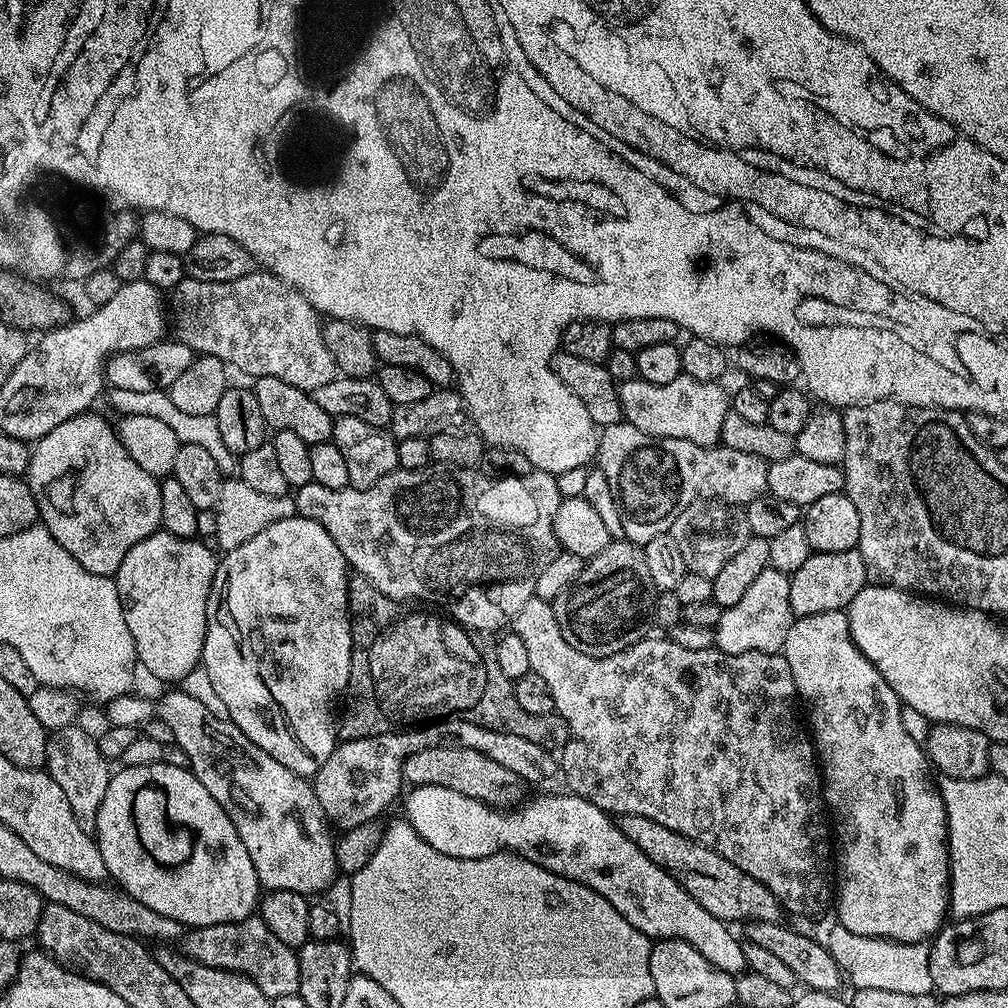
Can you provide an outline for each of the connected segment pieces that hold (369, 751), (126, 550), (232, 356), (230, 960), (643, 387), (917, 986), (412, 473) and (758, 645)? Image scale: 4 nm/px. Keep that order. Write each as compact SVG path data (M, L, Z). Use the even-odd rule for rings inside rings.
M440 718L425 723L415 730L393 730L381 736L363 736L357 740L348 738L337 743L336 748L322 762L314 777L316 797L325 817L337 829L347 830L354 826L371 824L396 800L404 784L404 763L410 754L430 746L458 746L466 750L478 750L506 770L514 770L524 780L525 785L544 784L557 779L558 760L538 742L518 738L518 734L506 734L478 726L474 722L455 718Z
M89 410L81 416L70 418L66 422L62 422L62 426L54 426L54 430L50 430L50 434L35 441L26 479L34 494L39 523L46 530L50 530L50 534L54 534L54 542L58 542L58 546L62 546L62 550L66 550L66 554L70 554L70 558L74 558L74 562L78 562L78 566L90 570L90 574L115 577L118 566L122 566L122 558L126 558L126 554L130 554L130 550L134 546L138 546L138 542L142 542L142 538L154 534L160 528L162 494L160 493L160 480L146 474L146 470L142 470L142 466L138 466L138 462L134 462L134 458L130 458L130 454L122 446L117 429L113 425L111 428L102 417L95 416L94 413L95 411Z
M253 270L230 282L184 279L177 288L171 289L170 320L174 328L176 324L175 339L190 346L193 353L218 358L226 366L245 372L249 378L282 378L282 382L290 382L290 386L298 386L298 390L311 393L318 390L318 386L326 386L326 382L335 380L338 375L334 358L326 346L321 313L299 290L267 270Z
M259 918L237 920L234 924L215 924L205 928L193 928L183 937L184 955L214 966L218 970L230 970L253 980L262 994L294 996L300 990L297 949L286 945L272 934Z
M683 374L674 378L674 382L666 382L666 386L639 378L626 380L618 388L623 419L657 438L678 438L711 448L720 444L726 414L730 410L730 392L724 386L720 382L698 382L698 378Z
M840 923L829 930L826 947L847 983L848 980L852 983L853 989L894 990L905 994L926 994L933 991L927 943L907 944L897 940L879 940L877 936L859 936Z
M429 466L422 470L406 470L399 467L396 471L386 474L386 478L378 478L374 486L366 490L358 490L354 487L343 488L342 490L330 490L321 484L307 484L295 489L294 499L296 511L307 520L318 522L330 538L342 550L344 559L359 575L365 576L368 583L373 584L382 594L386 594L395 600L405 602L420 602L416 600L429 600L432 604L444 604L449 617L457 624L469 629L477 628L480 632L496 632L507 629L512 619L526 606L526 602L533 600L536 594L536 576L546 570L546 566L552 561L558 551L556 535L554 534L554 514L558 514L558 506L562 499L555 475L551 472L534 470L529 476L507 476L497 480L491 476L484 475L476 468L453 468L451 466Z
M769 566L746 589L738 606L730 606L721 611L720 621L714 629L715 647L731 656L747 652L780 652L786 642L786 634L790 634L793 619L789 573L779 572Z

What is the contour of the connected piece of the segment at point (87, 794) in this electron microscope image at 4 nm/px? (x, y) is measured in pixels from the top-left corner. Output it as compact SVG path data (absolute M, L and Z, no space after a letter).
M79 723L66 726L62 730L51 733L46 746L48 763L46 771L54 782L58 782L62 794L66 794L66 802L70 802L70 811L82 830L95 833L98 822L98 810L102 810L102 798L106 798L106 786L110 782L113 769L110 762L98 750L97 737L91 736Z

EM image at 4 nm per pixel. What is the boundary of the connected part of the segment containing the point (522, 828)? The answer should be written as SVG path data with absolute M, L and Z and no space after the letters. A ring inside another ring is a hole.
M422 786L421 788L412 788L409 791L408 801L404 804L403 815L406 817L410 827L420 835L426 843L434 846L434 850L438 850L442 854L446 854L450 858L486 858L490 854L498 854L499 852L516 852L522 858L526 858L530 862L534 862L538 866L542 866L546 870L550 870L559 876L565 876L567 880L573 880L579 884L585 884L590 890L597 892L602 898L606 898L606 902L610 902L614 906L614 910L618 910L618 914L622 914L622 918L626 918L626 922L630 922L630 926L634 926L642 935L655 938L656 940L681 940L690 946L694 946L694 950L698 950L698 954L702 954L702 958L706 958L706 962L710 962L714 966L718 966L718 970L726 970L733 974L739 974L745 971L744 962L744 944L731 932L729 925L725 921L714 918L710 914L710 910L702 910L702 906L698 906L698 902L694 902L694 898L690 898L690 894L686 894L686 890L677 880L670 874L666 874L666 870L662 870L654 862L650 862L650 858L646 858L646 854L642 854L642 850L638 850L638 846L634 846L634 842L630 842L630 838L626 838L626 834L622 834L619 823L614 822L613 817L609 813L603 812L598 806L594 806L588 800L584 800L580 796L571 794L563 794L564 796L536 796L527 801L523 807L516 806L511 810L503 808L491 808L488 804L483 804L481 800L474 798L466 798L466 794L458 794L458 790L446 790L446 786Z

